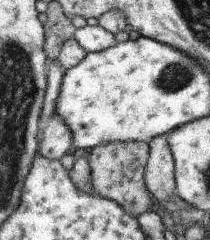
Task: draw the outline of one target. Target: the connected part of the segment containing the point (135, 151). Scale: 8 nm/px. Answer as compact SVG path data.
M141 141L103 142L91 148L88 157L93 193L117 202L129 216L139 219L152 209L153 199L144 186L143 172L148 158L148 144Z

